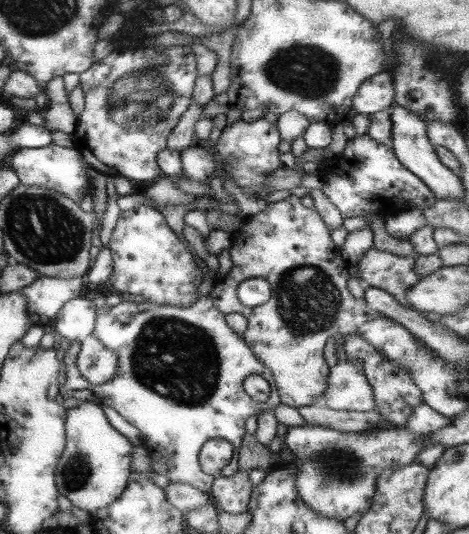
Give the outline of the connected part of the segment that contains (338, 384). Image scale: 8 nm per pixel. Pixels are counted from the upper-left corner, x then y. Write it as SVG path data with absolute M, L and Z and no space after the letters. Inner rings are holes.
M340 362L329 368L324 396L325 406L332 410L368 412L374 408L372 387L368 385L359 362Z

